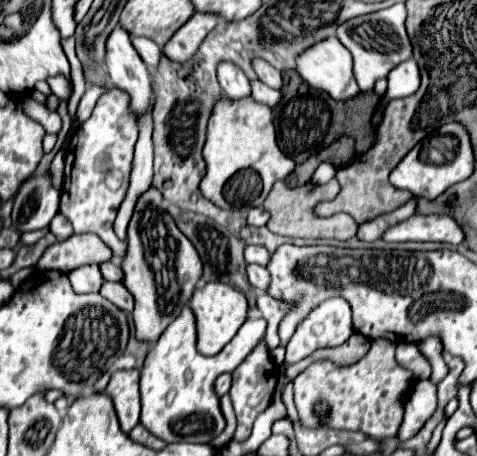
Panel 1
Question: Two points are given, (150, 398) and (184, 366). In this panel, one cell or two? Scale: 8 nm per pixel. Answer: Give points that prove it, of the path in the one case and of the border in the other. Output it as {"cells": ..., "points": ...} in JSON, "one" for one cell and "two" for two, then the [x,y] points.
{"cells":"one","points":[[170,384]]}

